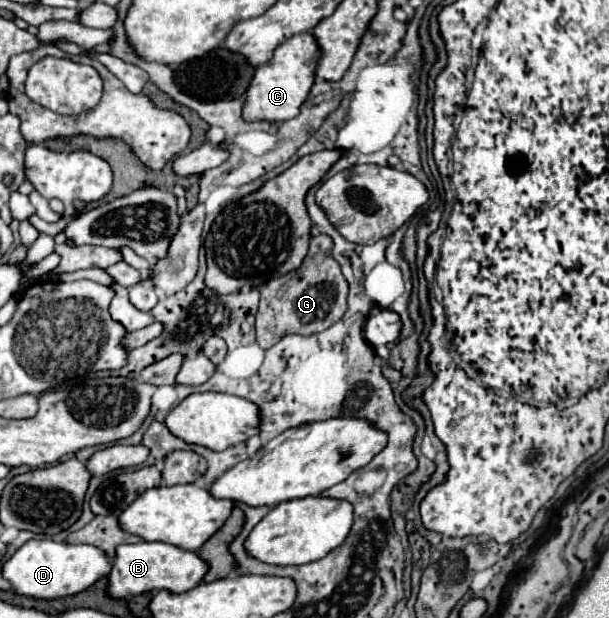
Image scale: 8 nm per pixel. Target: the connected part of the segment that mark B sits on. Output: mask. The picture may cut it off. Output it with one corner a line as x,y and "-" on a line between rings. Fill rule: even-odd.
137,542
137,544
123,544
115,550
113,568
109,572
109,586
107,594
115,600
131,598
143,592
155,590
169,590
173,594
187,592
195,588
207,572
207,564
189,550
165,544
165,542

